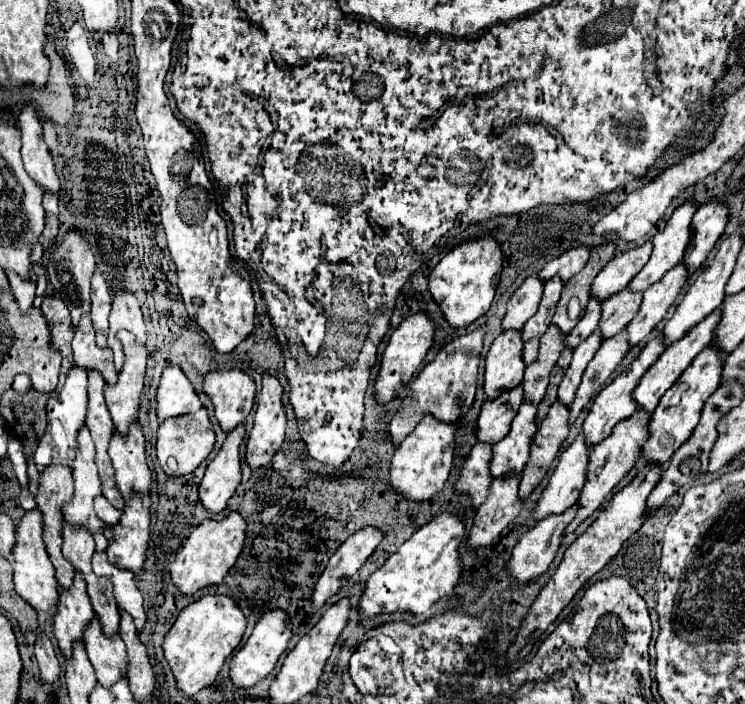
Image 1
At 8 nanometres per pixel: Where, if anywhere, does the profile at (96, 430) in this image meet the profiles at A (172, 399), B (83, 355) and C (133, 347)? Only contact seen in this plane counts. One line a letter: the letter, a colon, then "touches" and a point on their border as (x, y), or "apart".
A: apart
B: touches (100, 373)
C: touches (107, 408)

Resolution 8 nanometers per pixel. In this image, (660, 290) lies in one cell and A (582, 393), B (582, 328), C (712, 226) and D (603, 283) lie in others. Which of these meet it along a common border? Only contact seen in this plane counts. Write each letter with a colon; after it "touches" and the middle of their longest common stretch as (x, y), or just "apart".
A: touches (626, 339)
B: apart
C: touches (685, 267)
D: apart

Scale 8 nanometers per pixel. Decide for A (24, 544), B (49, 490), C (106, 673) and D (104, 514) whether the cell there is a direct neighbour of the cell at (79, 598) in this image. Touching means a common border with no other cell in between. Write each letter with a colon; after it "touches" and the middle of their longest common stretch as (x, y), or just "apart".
A: touches (56, 602)
B: touches (72, 580)
C: touches (86, 627)
D: apart

